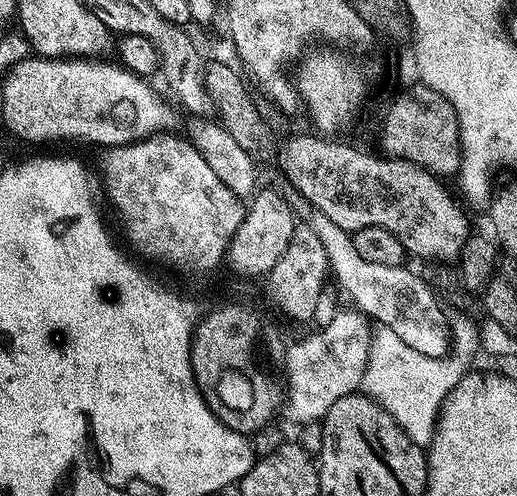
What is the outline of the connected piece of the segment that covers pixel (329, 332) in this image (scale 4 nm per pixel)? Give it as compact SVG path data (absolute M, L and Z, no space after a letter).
M348 307L338 312L318 333L287 346L284 413L294 424L323 420L338 399L361 388L374 336L370 327L372 325L368 317L354 307Z

